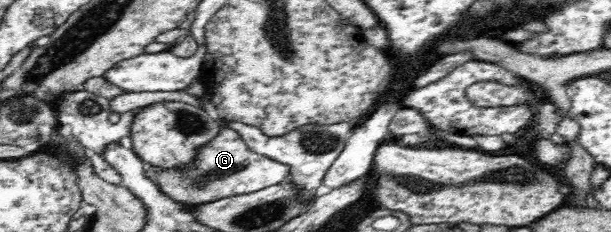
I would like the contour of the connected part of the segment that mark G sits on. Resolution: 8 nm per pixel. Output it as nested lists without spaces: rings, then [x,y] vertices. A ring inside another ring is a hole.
[[[228,126],[221,128],[209,144],[201,146],[195,156],[196,160],[181,171],[167,171],[147,162],[144,162],[144,170],[148,178],[156,182],[166,196],[188,206],[258,192],[283,183],[290,176],[289,166],[253,152],[241,135]]]

